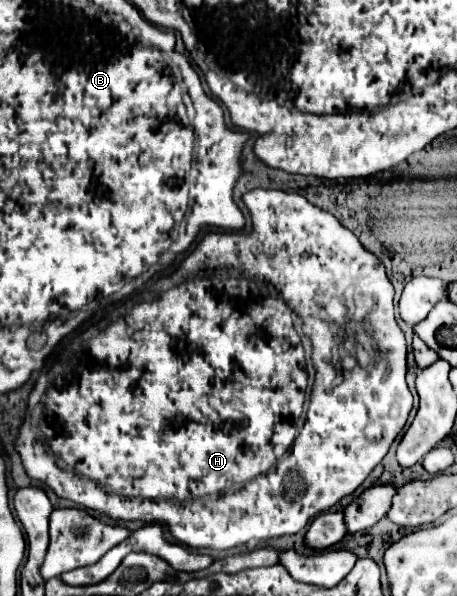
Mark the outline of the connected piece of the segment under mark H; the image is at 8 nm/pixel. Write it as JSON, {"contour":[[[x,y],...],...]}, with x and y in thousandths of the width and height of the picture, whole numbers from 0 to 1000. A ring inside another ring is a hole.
{"contour":[[[602,317],[551,319],[551,322],[534,326],[534,342],[551,359],[551,376],[556,376],[547,393],[525,393],[525,389],[451,393],[451,399],[442,399],[442,406],[429,413],[429,419],[407,433],[407,443],[394,446],[394,453],[411,456],[407,470],[394,473],[394,480],[381,480],[341,497],[319,490],[315,503],[306,510],[298,510],[289,520],[280,520],[280,527],[271,534],[245,540],[232,554],[219,554],[210,564],[197,564],[193,570],[184,570],[184,564],[175,564],[162,577],[153,577],[153,584],[140,584],[140,591],[131,594],[123,611],[109,621],[88,628],[88,634],[70,654],[66,681],[96,681],[96,685],[66,691],[66,705],[57,705],[57,711],[48,711],[44,732],[35,738],[35,755],[48,765],[48,779],[61,792],[61,799],[109,815],[131,836],[149,836],[184,852],[228,859],[249,872],[368,876],[376,899],[416,919],[499,923],[499,919],[512,919],[525,913],[543,913],[547,906],[582,906],[582,903],[600,903],[600,899],[621,899],[621,896],[652,896],[674,879],[678,869],[713,859],[713,852],[744,842],[744,836],[770,829],[801,805],[801,799],[845,765],[853,745],[862,742],[871,725],[884,718],[888,701],[902,688],[902,661],[888,644],[888,570],[884,570],[875,547],[862,537],[862,523],[858,523],[862,483],[840,456],[840,443],[814,423],[805,423],[783,406],[783,399],[761,383],[753,383],[726,359],[700,352],[696,346],[678,342],[670,332],[661,332],[648,324]],[[740,480],[801,480],[810,487],[810,493],[818,497],[818,520],[805,527],[810,539],[799,542],[799,550],[814,560],[823,597],[818,597],[818,607],[810,611],[810,617],[788,621],[796,628],[775,624],[775,638],[753,638],[744,644],[748,671],[753,671],[744,688],[740,691],[674,691],[670,708],[652,732],[648,715],[661,698],[674,631],[665,624],[665,587],[656,577],[656,564],[643,554],[639,520],[630,513],[639,513],[648,523],[656,523],[661,544],[687,540],[696,510],[726,500],[726,493],[740,493]],[[420,842],[460,846],[460,856],[411,856]]]}

